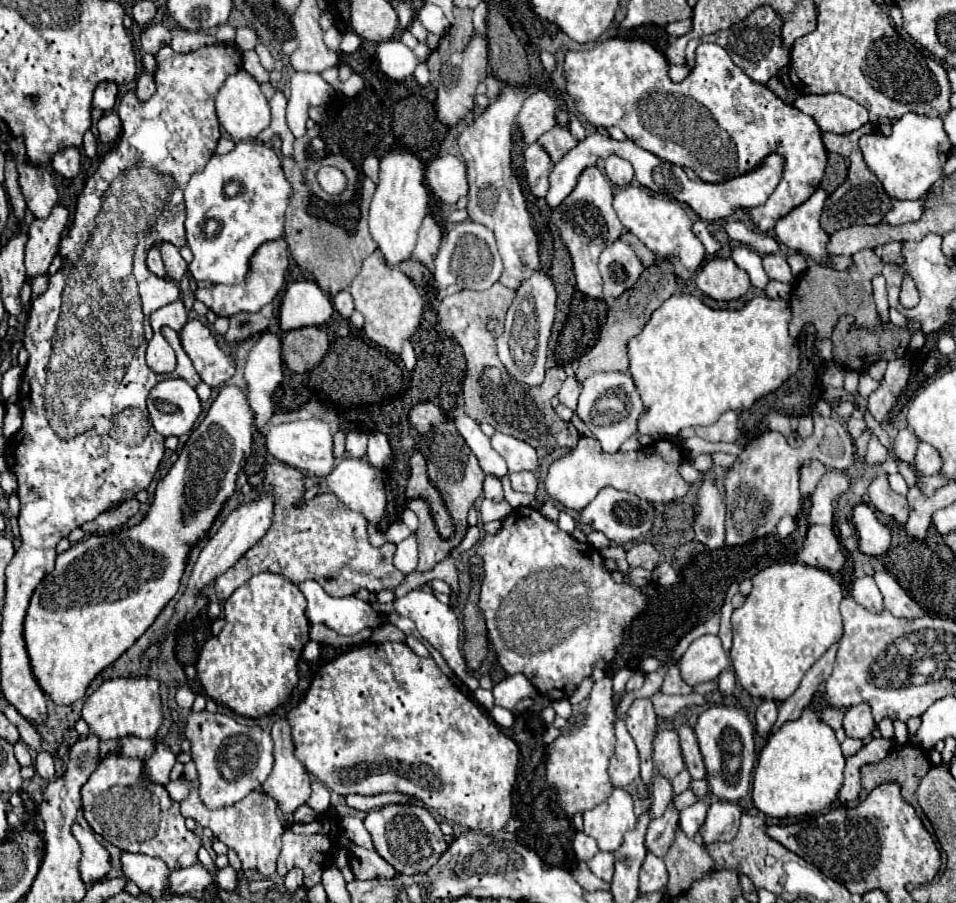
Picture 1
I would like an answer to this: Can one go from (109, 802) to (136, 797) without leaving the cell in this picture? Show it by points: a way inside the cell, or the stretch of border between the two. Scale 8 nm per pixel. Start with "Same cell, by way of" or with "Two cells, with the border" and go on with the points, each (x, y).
Same cell, by way of (121, 804)

